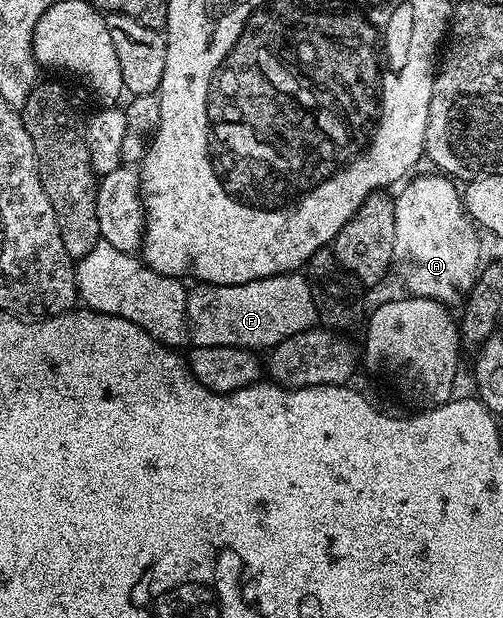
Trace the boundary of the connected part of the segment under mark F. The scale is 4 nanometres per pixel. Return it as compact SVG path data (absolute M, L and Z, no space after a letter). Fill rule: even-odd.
M300 272L280 273L238 285L198 284L188 290L189 341L194 346L272 350L283 339L314 328L317 301L310 282Z

